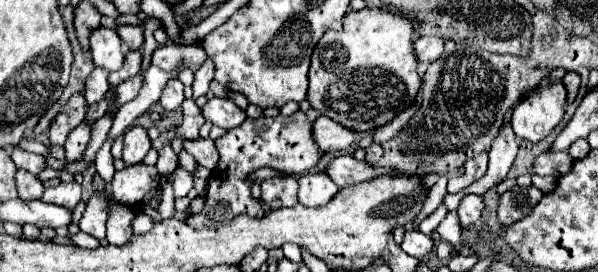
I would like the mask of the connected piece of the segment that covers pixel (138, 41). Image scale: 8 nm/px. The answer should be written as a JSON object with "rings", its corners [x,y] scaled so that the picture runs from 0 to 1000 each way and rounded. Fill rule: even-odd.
{"rings":[[[199,96],[196,118],[212,184],[232,184],[239,169],[239,96]]]}

